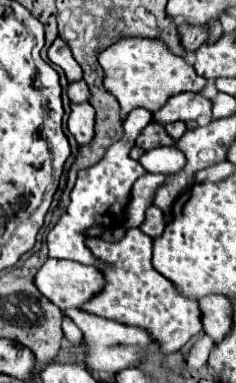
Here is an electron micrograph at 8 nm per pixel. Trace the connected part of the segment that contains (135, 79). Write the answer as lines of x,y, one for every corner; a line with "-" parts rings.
123,39
99,55
99,65
105,71
105,89
117,97
123,119
133,107
147,107
155,113
173,95
183,91
203,91
207,85
207,79
197,75
193,65
183,57
169,53
165,43
157,39

